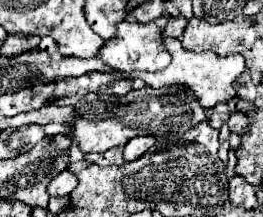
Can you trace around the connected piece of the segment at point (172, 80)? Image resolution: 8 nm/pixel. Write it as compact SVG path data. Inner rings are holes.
M167 37L165 39L165 47L173 57L173 63L157 73L137 73L137 75L129 75L129 79L141 77L147 85L159 89L163 85L187 85L189 91L193 91L193 95L199 99L199 103L205 109L213 109L217 103L227 103L231 99L237 99L235 93L235 81L237 77L241 77L241 73L247 71L245 59L241 55L229 55L229 57L217 57L211 51L203 51L203 53L193 53L183 49L179 39Z

